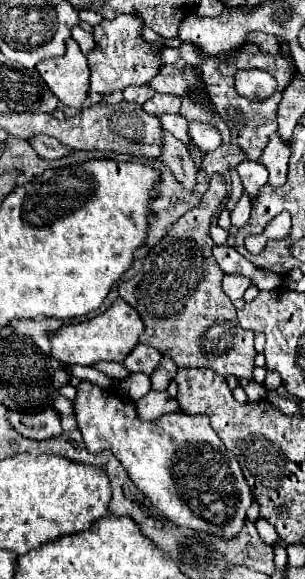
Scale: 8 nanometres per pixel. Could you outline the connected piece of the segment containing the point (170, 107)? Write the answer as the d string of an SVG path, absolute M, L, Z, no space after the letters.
M154 94L154 98L150 98L142 108L144 108L144 112L154 114L154 116L178 114L180 98L174 94Z

